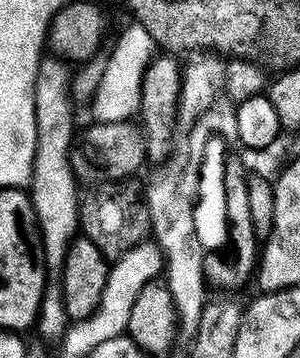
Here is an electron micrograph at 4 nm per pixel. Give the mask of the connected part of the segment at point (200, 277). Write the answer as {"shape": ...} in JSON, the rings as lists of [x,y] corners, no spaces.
{"shape":[[[199,52],[190,59],[191,63],[186,64],[185,69],[182,71],[182,86],[180,88],[179,96],[179,111],[176,116],[175,122],[175,136],[174,146],[171,150],[171,154],[168,155],[166,161],[158,167],[159,170],[151,179],[148,180],[147,186],[145,182],[145,197],[147,199],[147,207],[149,208],[149,216],[151,217],[151,234],[153,235],[154,241],[158,242],[160,250],[163,251],[163,257],[165,261],[165,285],[169,288],[169,292],[173,296],[173,304],[175,305],[175,311],[179,317],[179,328],[184,335],[194,336],[198,332],[198,322],[201,320],[201,314],[203,306],[206,305],[209,299],[209,283],[205,272],[203,271],[203,255],[205,253],[201,240],[198,239],[197,232],[194,230],[194,208],[196,194],[198,192],[198,178],[199,178],[199,166],[202,164],[202,154],[205,152],[206,141],[209,140],[211,135],[218,135],[223,132],[227,126],[230,127],[235,120],[235,106],[233,105],[230,98],[227,97],[226,89],[223,85],[223,75],[225,73],[225,62],[222,57],[216,56],[211,52]]]}

